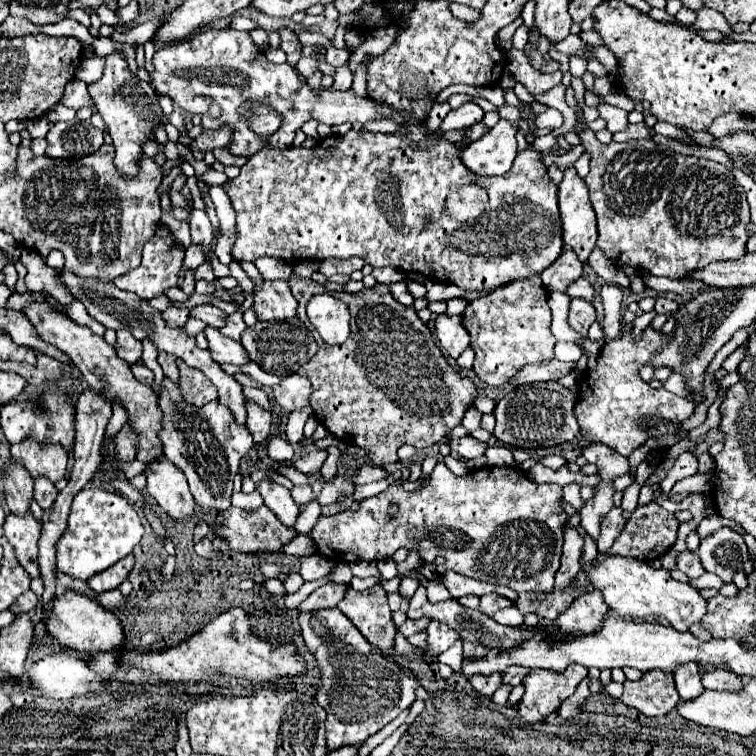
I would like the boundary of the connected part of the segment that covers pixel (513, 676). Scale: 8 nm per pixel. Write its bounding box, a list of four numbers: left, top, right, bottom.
[502,667,530,687]

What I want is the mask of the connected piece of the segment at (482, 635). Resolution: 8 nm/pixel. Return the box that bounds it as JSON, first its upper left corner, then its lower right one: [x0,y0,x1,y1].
[408,599,538,651]

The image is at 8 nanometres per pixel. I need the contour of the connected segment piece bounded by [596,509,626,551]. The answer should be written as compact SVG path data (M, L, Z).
M612 509L600 523L600 537L598 537L598 551L608 551L614 543L614 539L622 533L624 529L624 519L620 515L620 509Z

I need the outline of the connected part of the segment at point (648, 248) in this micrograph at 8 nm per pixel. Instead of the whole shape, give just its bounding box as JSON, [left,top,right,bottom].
[580,123,750,279]

